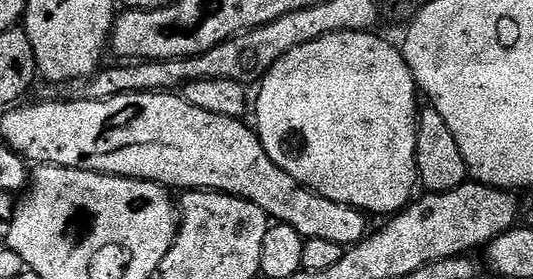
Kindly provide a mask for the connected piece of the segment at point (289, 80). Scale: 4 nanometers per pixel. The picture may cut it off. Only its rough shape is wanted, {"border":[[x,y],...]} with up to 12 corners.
{"border":[[368,31],[260,80],[267,157],[392,217],[417,178],[419,92]]}

